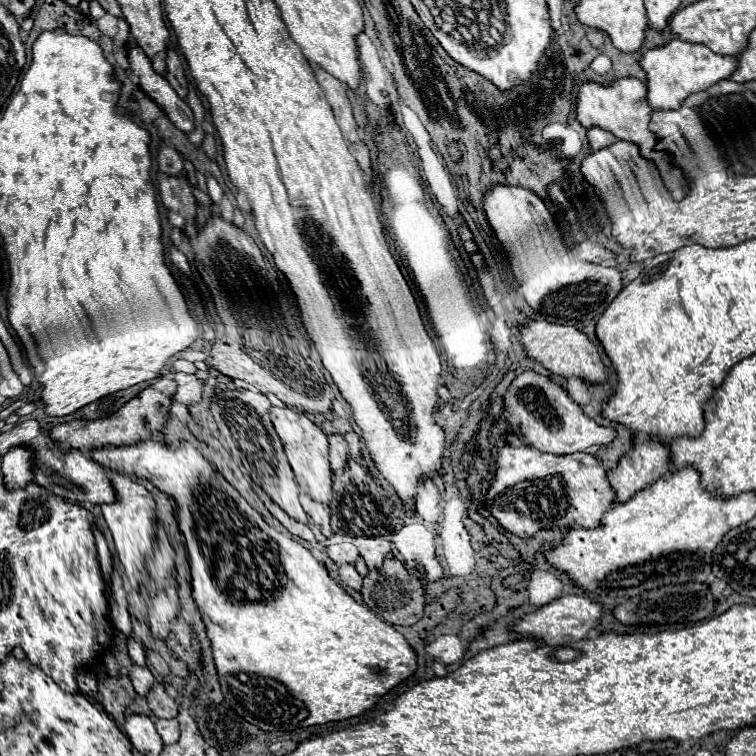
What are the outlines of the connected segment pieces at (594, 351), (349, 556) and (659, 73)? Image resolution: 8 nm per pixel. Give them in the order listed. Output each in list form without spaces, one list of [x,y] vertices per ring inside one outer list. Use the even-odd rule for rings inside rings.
[[[539,317],[539,321],[533,321],[521,329],[521,343],[523,343],[527,355],[531,359],[539,361],[553,375],[561,375],[565,379],[579,377],[589,383],[607,383],[611,379],[609,369],[605,367],[597,345],[585,333],[581,333],[577,327],[549,323],[543,317]]]
[[[335,543],[335,545],[329,545],[327,547],[327,555],[337,563],[337,565],[343,565],[343,563],[355,563],[357,557],[359,557],[359,551],[355,545],[351,543]]]
[[[673,39],[671,43],[649,49],[641,57],[641,67],[647,71],[647,101],[653,109],[679,109],[683,101],[707,87],[731,77],[739,65],[737,57],[715,55],[707,45]]]

